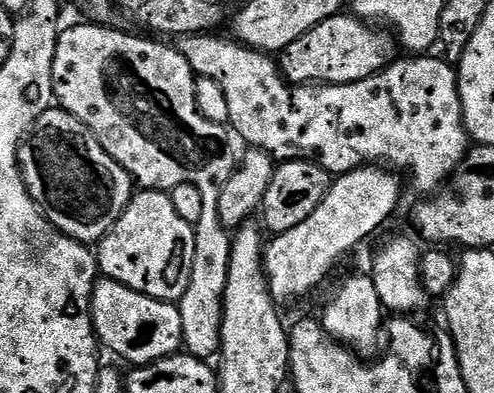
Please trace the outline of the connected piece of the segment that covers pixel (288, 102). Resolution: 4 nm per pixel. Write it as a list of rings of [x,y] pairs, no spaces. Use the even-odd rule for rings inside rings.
[[[211,32],[179,38],[176,49],[188,60],[195,75],[208,76],[220,84],[228,99],[229,125],[232,130],[234,126],[233,133],[238,133],[247,147],[262,150],[282,162],[316,162],[332,176],[359,170],[367,164],[381,164],[391,171],[410,174],[411,184],[422,196],[441,191],[466,158],[468,135],[462,119],[458,72],[441,56],[402,56],[362,82],[339,86],[302,84],[297,87],[298,98],[294,98],[291,83],[269,53],[244,46],[233,37],[218,36]]]

